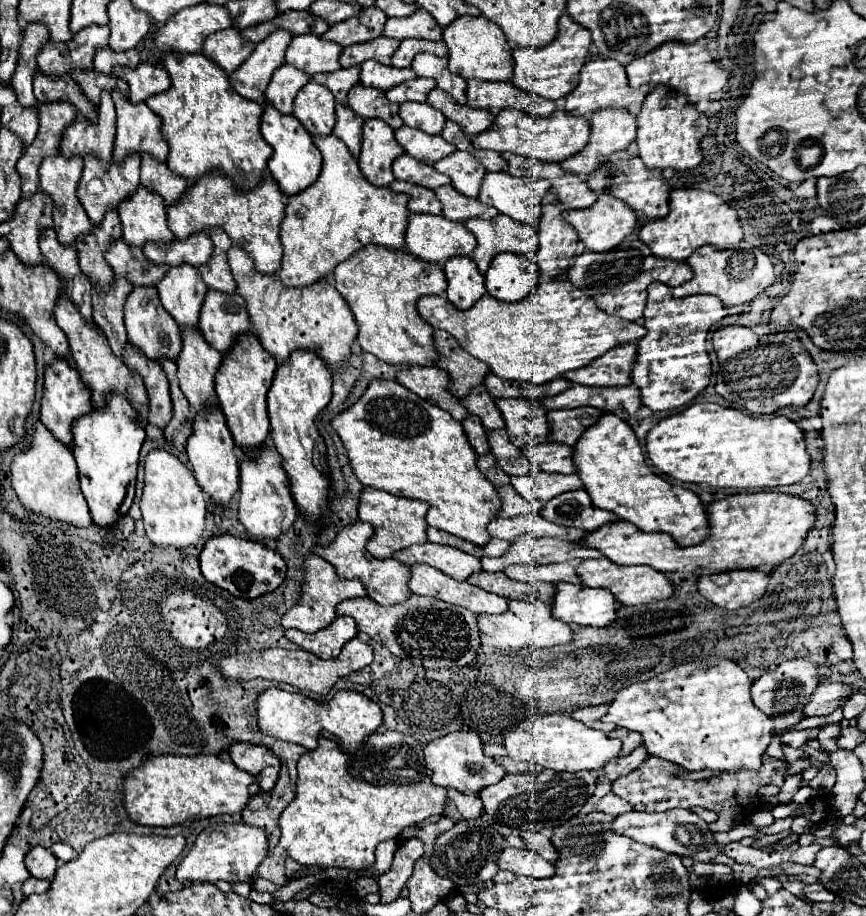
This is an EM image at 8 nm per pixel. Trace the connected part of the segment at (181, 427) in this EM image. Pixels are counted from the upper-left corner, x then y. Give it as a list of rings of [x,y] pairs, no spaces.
[[[162,362],[162,368],[170,382],[170,398],[172,398],[172,420],[168,422],[168,428],[164,428],[164,436],[168,436],[168,442],[172,442],[176,448],[182,448],[192,434],[192,420],[194,412],[182,394],[176,378],[176,362]]]

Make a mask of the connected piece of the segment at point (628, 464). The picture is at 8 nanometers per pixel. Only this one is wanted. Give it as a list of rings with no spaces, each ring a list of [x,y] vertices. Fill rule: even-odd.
[[[602,412],[600,422],[576,442],[572,458],[584,490],[598,508],[612,510],[618,518],[636,524],[644,532],[666,532],[680,546],[700,544],[708,536],[708,514],[700,498],[686,488],[672,486],[646,466],[636,434],[626,420]]]

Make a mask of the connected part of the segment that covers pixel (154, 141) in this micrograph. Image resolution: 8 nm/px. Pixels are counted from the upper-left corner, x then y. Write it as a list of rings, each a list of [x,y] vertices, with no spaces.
[[[120,90],[112,92],[116,104],[116,140],[114,160],[122,162],[130,152],[148,152],[156,160],[164,162],[168,156],[168,142],[160,134],[160,118],[144,104],[132,104]]]

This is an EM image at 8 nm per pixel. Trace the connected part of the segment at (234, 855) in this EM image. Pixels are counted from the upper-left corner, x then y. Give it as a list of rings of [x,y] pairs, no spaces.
[[[210,824],[204,828],[188,856],[176,868],[176,878],[180,882],[244,882],[250,880],[258,864],[266,858],[268,838],[266,832],[248,824]]]

